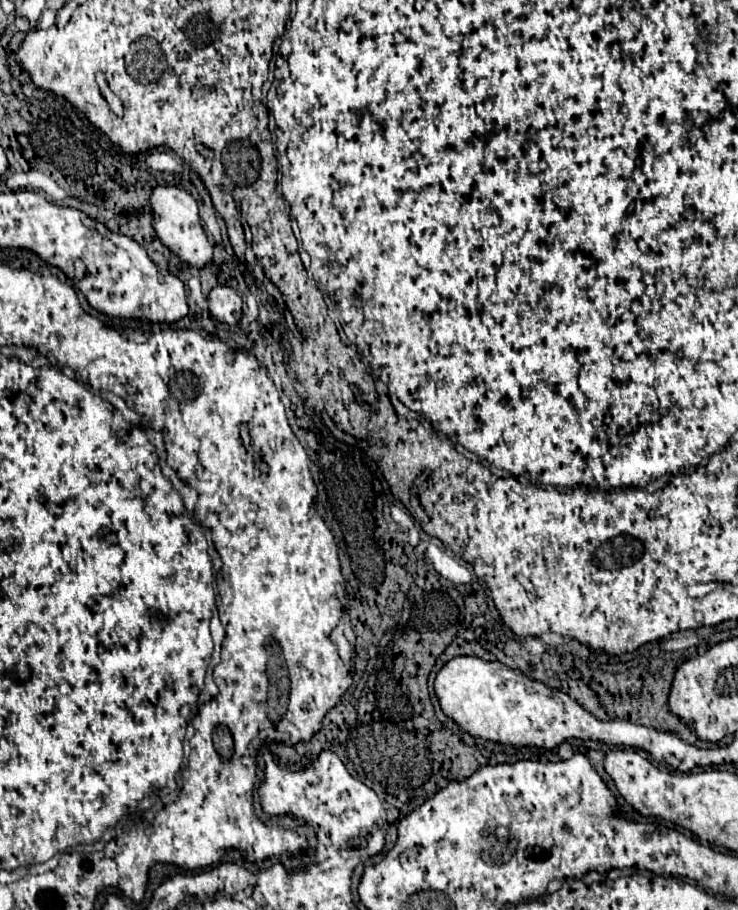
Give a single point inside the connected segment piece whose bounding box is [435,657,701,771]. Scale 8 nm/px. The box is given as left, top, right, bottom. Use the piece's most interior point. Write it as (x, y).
(487, 699)

